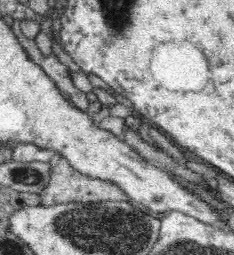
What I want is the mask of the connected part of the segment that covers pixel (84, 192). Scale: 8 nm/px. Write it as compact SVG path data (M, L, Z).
M64 157L51 166L49 183L39 192L41 204L94 203L104 200L126 202L127 195L114 182L90 178L78 172Z

